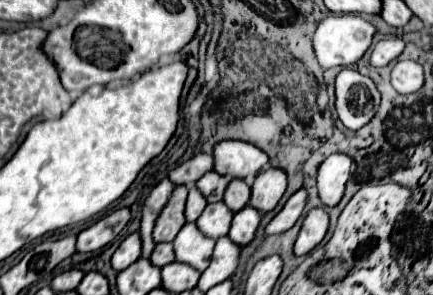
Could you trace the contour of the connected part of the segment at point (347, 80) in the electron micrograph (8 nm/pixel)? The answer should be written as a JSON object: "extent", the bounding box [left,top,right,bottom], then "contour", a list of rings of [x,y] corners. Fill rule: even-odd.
{"extent":[335,68,379,130],"contour":[[[343,68],[335,78],[335,110],[349,130],[359,130],[379,106],[379,92],[371,78]]]}

